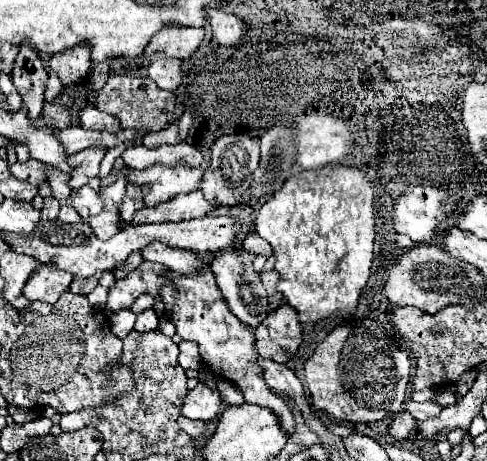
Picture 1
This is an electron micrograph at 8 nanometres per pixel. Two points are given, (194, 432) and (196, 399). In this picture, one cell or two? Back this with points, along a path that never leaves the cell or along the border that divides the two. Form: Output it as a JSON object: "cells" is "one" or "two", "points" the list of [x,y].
{"cells":"two","points":[[182,415],[193,420],[204,420],[206,422]]}

